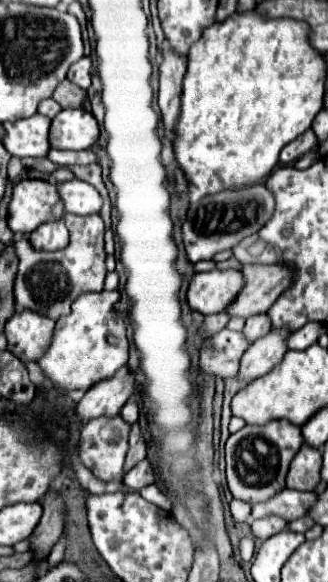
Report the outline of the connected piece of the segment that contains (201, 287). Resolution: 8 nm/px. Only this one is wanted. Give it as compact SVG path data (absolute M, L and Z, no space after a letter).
M212 269L208 273L196 273L188 287L188 305L202 315L222 313L222 309L228 307L226 303L236 297L240 283L242 275L236 269Z

